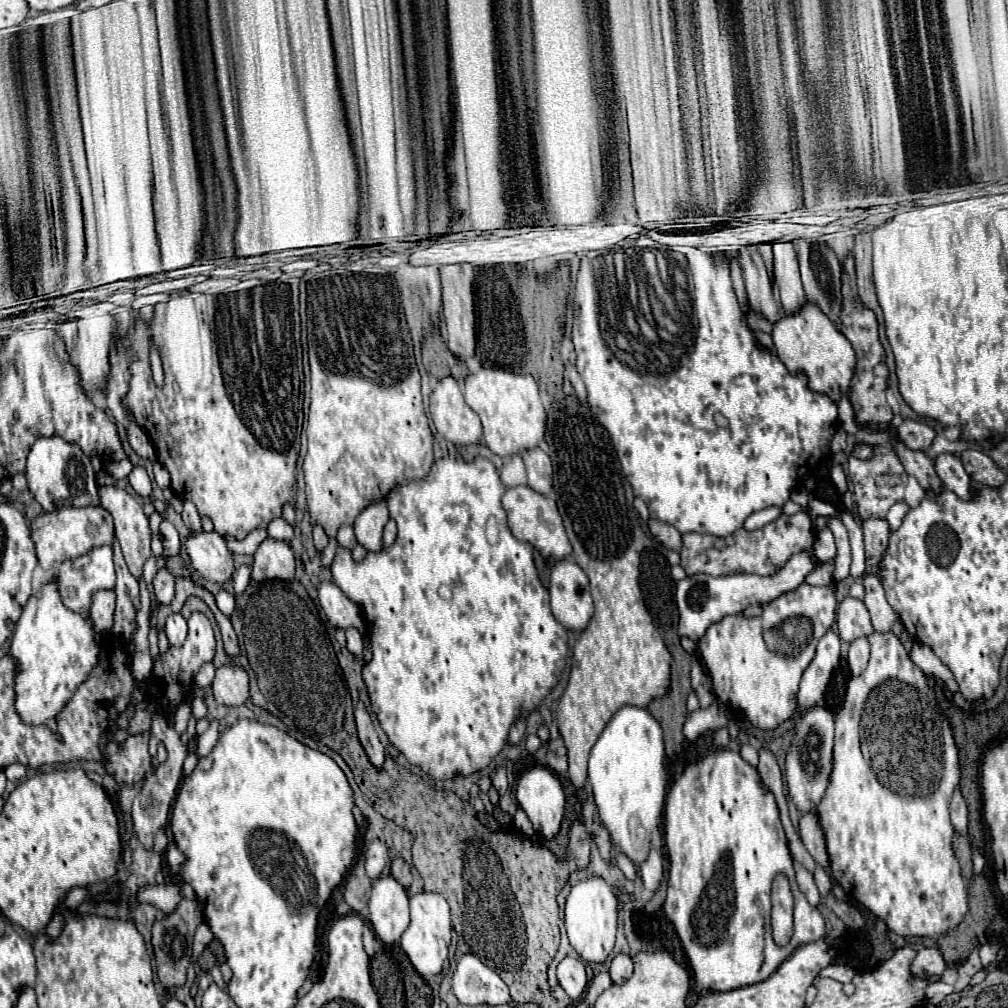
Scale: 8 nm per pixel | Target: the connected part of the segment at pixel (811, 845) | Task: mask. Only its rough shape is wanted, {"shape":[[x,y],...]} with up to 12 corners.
{"shape":[[801,817],[801,841],[811,857],[829,871],[829,855],[819,819]]}

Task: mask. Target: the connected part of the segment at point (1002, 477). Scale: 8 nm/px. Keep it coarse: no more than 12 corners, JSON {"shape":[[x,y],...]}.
{"shape":[[965,451],[965,471],[997,489],[1007,475],[983,451]]}

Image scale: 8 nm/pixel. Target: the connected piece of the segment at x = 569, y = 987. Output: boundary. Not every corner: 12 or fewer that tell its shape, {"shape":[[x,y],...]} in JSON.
{"shape":[[565,957],[557,979],[571,999],[587,987],[583,961]]}

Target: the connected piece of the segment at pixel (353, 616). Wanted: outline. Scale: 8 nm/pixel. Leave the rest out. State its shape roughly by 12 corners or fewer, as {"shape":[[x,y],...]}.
{"shape":[[333,581],[318,599],[329,623],[365,633],[359,607]]}

